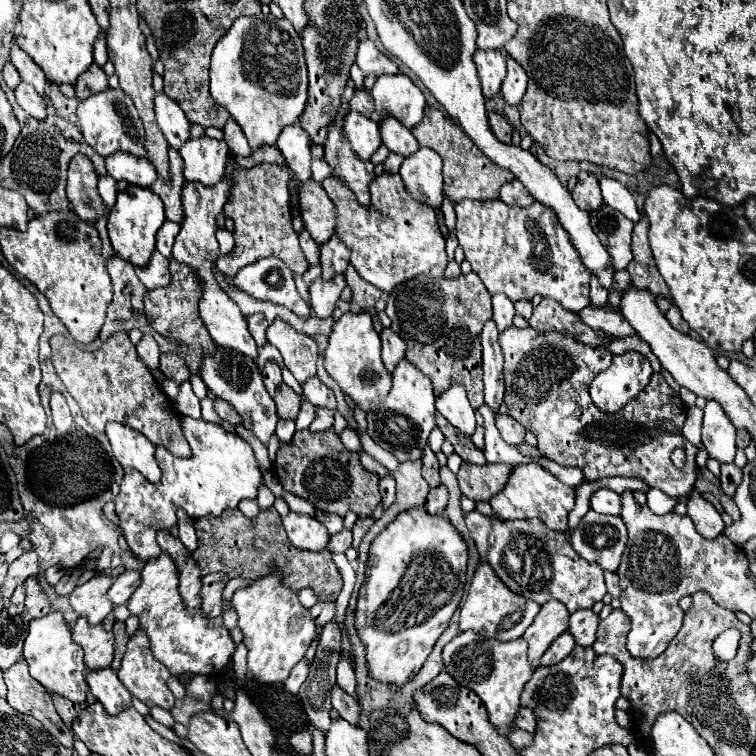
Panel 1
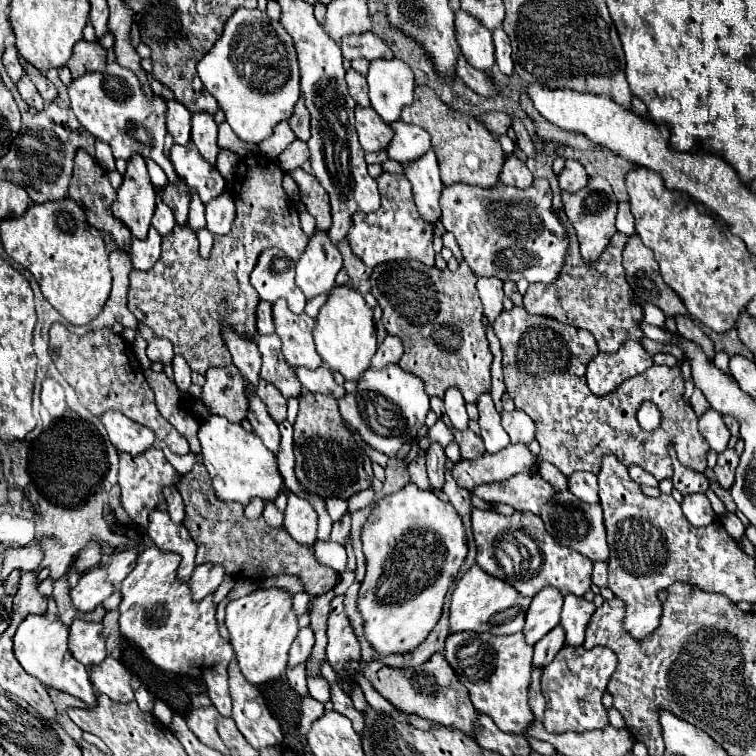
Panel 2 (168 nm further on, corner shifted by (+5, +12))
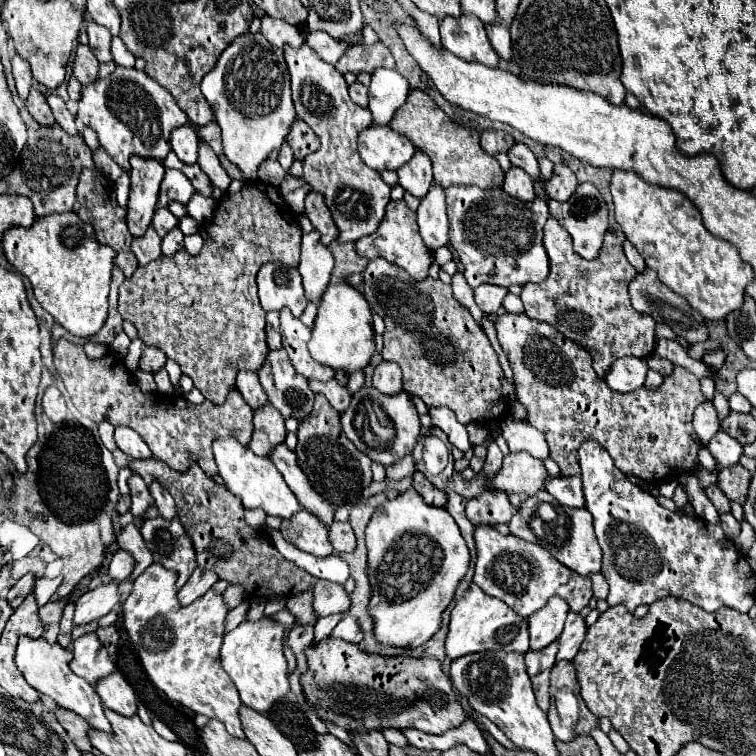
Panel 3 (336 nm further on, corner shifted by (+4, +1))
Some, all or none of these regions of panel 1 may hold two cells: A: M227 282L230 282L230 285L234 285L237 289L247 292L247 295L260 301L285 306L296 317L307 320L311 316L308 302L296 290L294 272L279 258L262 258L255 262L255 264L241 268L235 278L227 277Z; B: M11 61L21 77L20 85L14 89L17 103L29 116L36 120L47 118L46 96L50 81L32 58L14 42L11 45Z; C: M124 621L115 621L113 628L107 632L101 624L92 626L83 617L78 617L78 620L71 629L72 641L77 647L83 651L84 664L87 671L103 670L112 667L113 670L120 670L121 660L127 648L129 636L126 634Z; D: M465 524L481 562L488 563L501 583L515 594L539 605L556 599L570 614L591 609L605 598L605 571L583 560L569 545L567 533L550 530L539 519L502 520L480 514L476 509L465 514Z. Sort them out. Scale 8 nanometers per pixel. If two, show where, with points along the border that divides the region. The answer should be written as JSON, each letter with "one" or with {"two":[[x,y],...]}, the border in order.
{"A":"one","B":{"two":[[21,81],[29,83],[43,97]]},"C":{"two":[[111,630],[114,639],[111,666]]},"D":"one"}

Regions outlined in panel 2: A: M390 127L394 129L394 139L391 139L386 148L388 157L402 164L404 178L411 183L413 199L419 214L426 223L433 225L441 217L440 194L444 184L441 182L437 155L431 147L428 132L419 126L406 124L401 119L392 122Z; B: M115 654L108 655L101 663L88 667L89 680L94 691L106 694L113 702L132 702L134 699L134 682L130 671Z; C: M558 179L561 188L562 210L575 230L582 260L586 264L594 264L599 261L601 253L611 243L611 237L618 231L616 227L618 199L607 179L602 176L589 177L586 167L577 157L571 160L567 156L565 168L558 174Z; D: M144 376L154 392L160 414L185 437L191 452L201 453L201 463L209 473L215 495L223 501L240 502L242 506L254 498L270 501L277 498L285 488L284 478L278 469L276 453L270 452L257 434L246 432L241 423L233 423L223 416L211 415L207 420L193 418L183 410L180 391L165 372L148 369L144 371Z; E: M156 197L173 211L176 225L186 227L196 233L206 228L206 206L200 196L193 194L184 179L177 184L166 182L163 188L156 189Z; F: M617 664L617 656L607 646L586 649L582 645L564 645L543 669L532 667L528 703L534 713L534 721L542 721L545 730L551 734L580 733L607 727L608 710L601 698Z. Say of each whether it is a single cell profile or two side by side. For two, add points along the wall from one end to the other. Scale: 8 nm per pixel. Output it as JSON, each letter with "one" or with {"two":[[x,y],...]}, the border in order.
{"A":{"two":[[431,149],[427,149],[413,161],[402,164]]},"B":"one","C":{"two":[[589,177],[586,184],[577,191],[561,191]]},"D":{"two":[[200,420],[197,429],[200,452]]},"E":{"two":[[193,194],[189,201],[186,226]]},"F":{"two":[[542,669],[539,679],[545,702],[542,720]]}}

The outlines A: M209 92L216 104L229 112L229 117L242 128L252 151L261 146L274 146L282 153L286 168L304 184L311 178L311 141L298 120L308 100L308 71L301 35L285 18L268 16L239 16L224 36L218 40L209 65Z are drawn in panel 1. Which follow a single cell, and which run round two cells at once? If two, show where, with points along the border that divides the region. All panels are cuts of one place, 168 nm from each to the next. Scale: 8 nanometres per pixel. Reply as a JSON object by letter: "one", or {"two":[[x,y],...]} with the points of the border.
{"A":{"two":[[297,123],[286,126],[280,132],[275,144]]}}

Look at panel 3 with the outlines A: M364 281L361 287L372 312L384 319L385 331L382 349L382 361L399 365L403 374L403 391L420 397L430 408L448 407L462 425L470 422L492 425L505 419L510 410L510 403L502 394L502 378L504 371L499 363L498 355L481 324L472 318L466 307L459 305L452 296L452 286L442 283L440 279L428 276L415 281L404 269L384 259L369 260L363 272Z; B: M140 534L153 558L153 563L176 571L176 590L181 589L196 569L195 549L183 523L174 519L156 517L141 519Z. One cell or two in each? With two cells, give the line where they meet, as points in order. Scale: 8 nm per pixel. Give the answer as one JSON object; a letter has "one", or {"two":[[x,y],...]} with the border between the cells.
{"A":"one","B":"one"}

